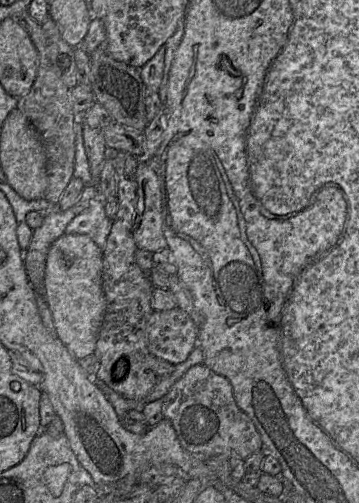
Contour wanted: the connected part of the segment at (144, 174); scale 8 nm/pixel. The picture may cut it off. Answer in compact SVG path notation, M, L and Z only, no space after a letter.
M139 161L136 170L138 201L133 238L138 249L152 253L167 248L162 232L162 192L158 173L153 163Z

